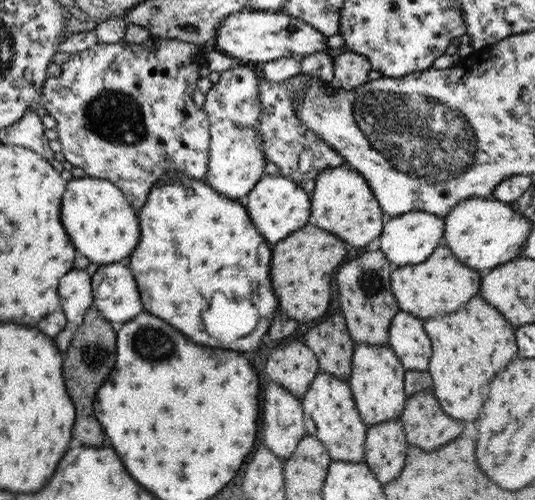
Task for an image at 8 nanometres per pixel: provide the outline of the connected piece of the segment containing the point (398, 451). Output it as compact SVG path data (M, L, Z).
M399 418L367 427L362 461L381 482L390 482L404 466L407 440Z

